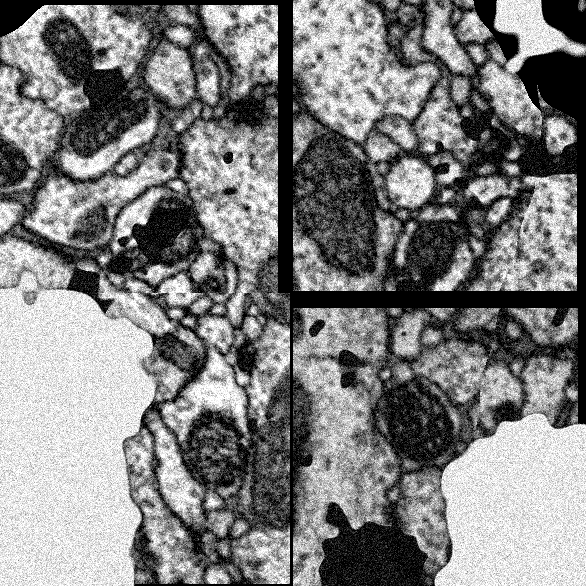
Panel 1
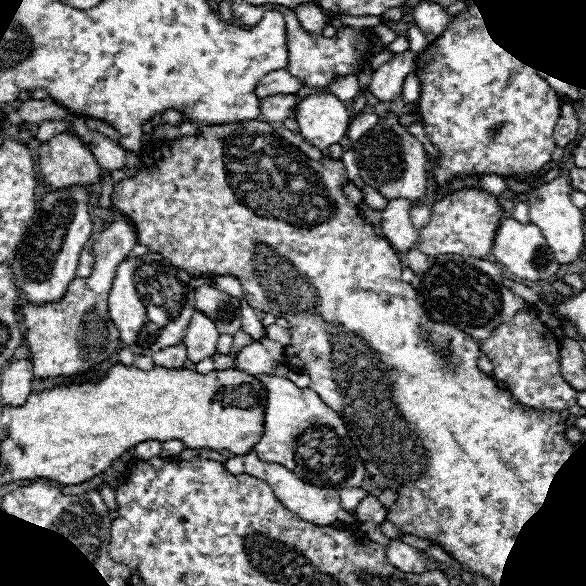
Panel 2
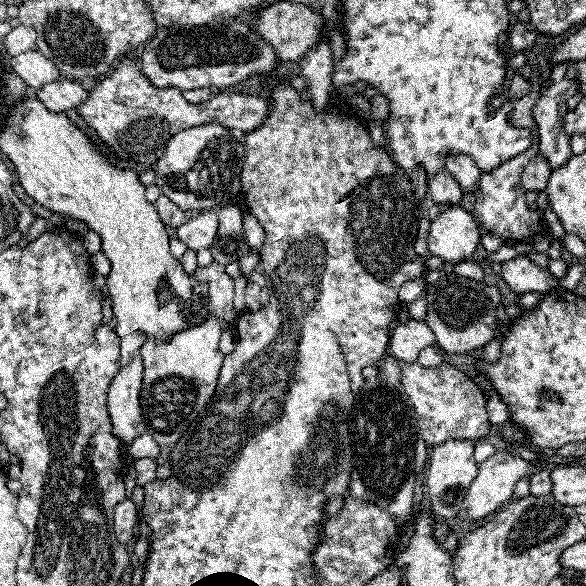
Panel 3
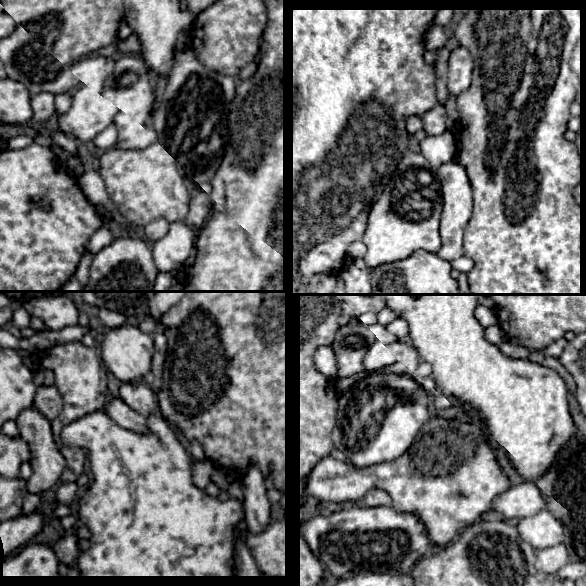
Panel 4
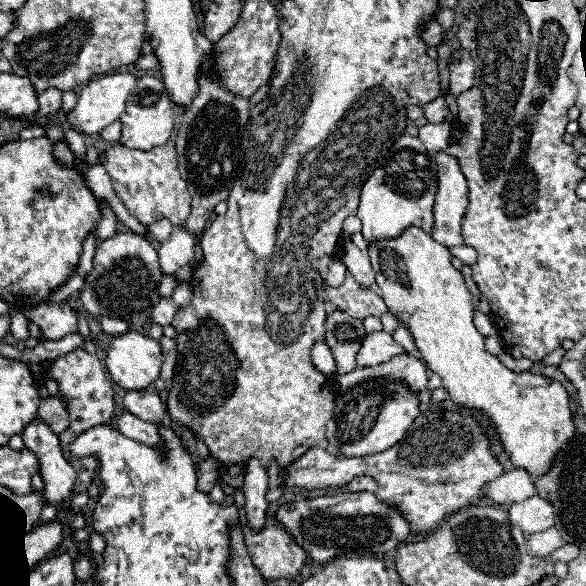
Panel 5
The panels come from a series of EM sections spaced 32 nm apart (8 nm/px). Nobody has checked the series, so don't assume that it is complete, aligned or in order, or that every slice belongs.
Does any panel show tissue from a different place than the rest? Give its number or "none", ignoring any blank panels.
none

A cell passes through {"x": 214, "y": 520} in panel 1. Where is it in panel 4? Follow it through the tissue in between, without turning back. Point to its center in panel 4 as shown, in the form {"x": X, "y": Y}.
{"x": 434, "y": 122}

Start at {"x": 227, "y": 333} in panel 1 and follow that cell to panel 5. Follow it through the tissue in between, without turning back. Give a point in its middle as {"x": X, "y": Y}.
{"x": 361, "y": 266}

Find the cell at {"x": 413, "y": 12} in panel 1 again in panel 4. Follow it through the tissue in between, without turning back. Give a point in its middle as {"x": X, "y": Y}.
{"x": 65, "y": 495}

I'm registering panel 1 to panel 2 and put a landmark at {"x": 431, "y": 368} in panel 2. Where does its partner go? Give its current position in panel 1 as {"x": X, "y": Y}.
{"x": 350, "y": 464}

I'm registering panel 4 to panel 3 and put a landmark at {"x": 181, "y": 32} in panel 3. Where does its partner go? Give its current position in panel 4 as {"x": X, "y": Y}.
{"x": 389, "y": 566}

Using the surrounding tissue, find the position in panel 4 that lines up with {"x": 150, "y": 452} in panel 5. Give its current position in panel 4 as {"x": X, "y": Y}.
{"x": 142, "y": 444}

